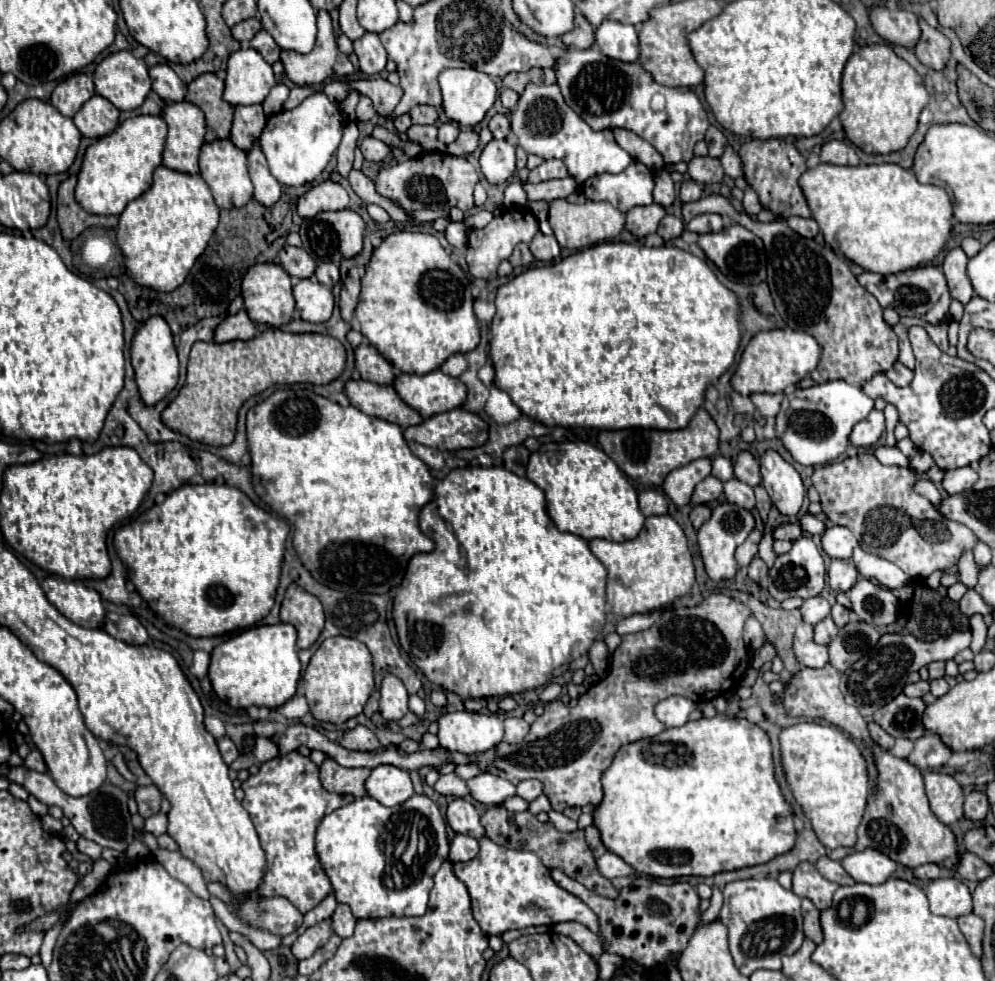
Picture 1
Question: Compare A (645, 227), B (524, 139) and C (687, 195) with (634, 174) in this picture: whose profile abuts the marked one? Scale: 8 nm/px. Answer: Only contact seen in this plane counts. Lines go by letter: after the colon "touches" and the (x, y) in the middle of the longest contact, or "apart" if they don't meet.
A: touches (638, 206)
B: touches (607, 172)
C: apart

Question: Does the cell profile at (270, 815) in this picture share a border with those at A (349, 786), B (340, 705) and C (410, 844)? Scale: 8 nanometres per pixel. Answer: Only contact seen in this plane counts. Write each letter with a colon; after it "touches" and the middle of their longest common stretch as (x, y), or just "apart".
A: touches (330, 790)
B: apart
C: touches (314, 843)

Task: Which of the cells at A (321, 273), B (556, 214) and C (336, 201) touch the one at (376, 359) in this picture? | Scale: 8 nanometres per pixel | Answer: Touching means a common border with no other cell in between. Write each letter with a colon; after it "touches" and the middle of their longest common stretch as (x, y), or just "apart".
A: apart
B: apart
C: apart

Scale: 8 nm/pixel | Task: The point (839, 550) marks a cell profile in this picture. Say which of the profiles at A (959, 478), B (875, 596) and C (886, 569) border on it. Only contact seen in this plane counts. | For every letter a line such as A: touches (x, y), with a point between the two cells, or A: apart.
A: apart
B: apart
C: touches (853, 551)

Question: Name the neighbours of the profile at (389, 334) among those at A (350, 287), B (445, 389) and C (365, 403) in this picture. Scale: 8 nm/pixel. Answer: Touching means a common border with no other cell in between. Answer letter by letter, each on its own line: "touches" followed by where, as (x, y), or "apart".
A: touches (359, 294)
B: touches (419, 373)
C: apart

